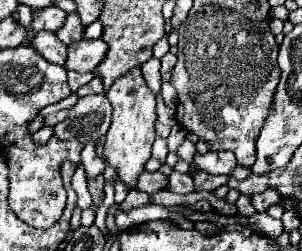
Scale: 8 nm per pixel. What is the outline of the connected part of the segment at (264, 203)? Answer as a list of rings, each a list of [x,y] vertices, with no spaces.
[[[266,190],[266,192],[256,194],[256,196],[250,198],[252,206],[256,208],[256,212],[266,212],[272,204],[278,204],[278,200],[280,200],[280,194],[276,190]]]

